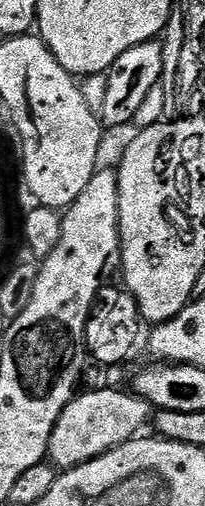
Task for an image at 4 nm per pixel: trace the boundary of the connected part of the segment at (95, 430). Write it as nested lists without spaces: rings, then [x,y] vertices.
[[[111,386],[74,397],[60,415],[55,430],[49,436],[50,461],[61,470],[76,468],[95,457],[134,439],[141,426],[153,414],[152,404],[141,396]]]

